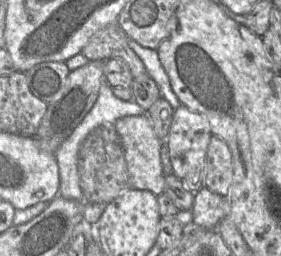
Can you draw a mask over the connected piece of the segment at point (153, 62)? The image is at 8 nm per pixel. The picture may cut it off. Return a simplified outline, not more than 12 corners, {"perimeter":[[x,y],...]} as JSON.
{"perimeter":[[130,38],[128,45],[174,110],[181,102],[171,88],[157,50]]}

